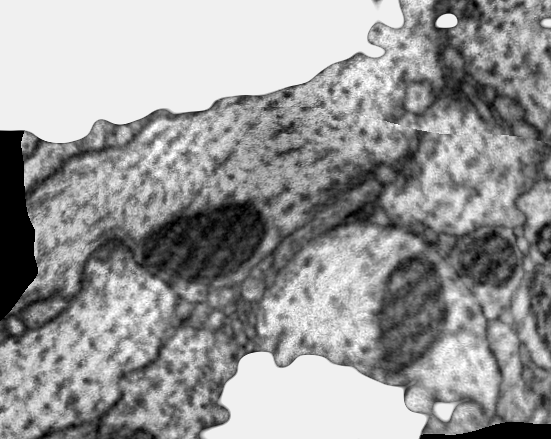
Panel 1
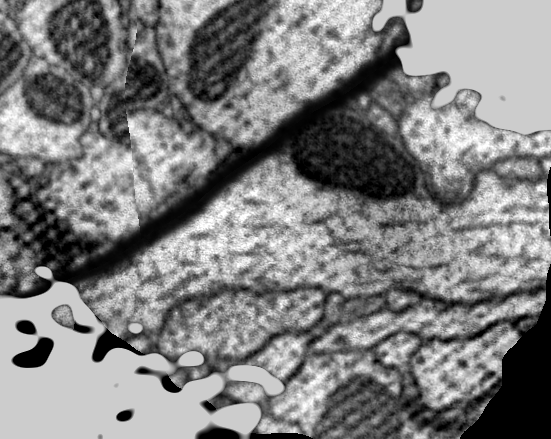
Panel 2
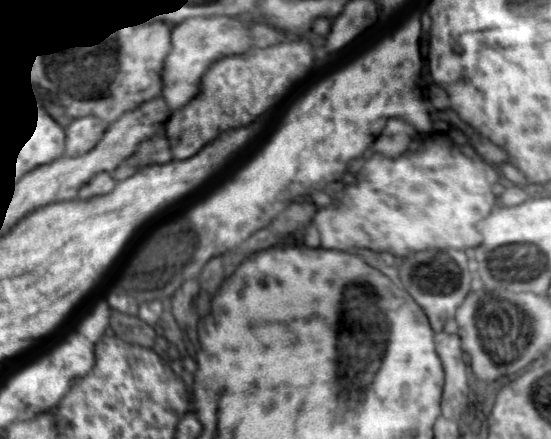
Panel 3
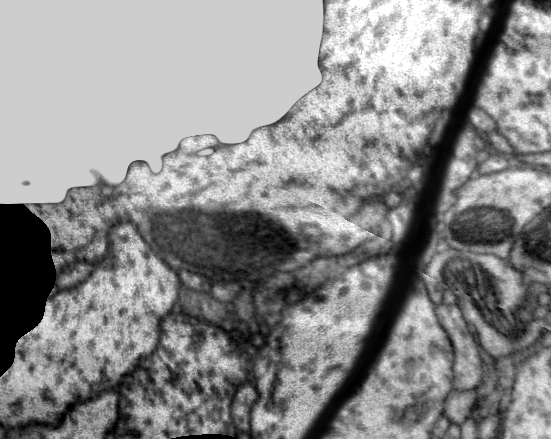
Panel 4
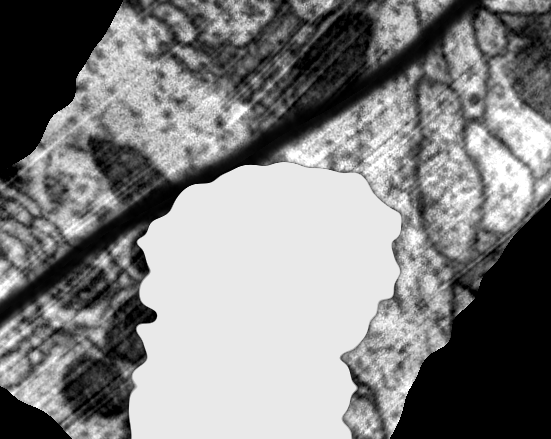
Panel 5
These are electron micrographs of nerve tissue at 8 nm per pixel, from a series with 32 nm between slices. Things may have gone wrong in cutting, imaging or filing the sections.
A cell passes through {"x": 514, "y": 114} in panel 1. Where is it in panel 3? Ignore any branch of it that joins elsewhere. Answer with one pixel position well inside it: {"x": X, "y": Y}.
{"x": 492, "y": 152}

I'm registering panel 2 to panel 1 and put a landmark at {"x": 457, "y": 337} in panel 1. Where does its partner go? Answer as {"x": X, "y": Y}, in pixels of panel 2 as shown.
{"x": 186, "y": 23}

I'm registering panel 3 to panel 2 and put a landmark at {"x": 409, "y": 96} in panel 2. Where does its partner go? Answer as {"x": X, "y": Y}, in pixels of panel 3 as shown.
{"x": 110, "y": 333}

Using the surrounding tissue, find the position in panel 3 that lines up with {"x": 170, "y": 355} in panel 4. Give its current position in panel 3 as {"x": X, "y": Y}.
{"x": 106, "y": 378}

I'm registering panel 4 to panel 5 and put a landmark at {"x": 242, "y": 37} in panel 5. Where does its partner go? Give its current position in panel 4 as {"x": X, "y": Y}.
{"x": 221, "y": 341}

